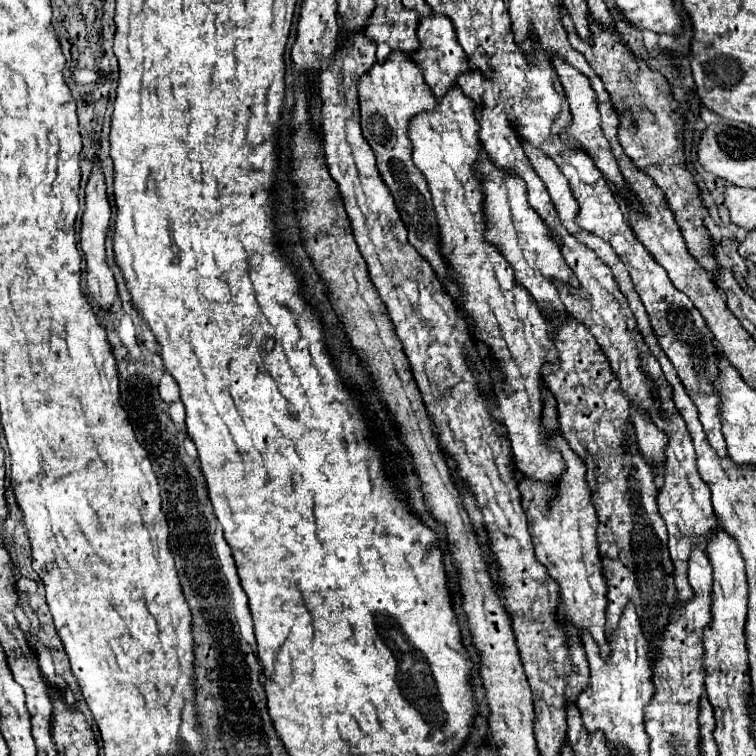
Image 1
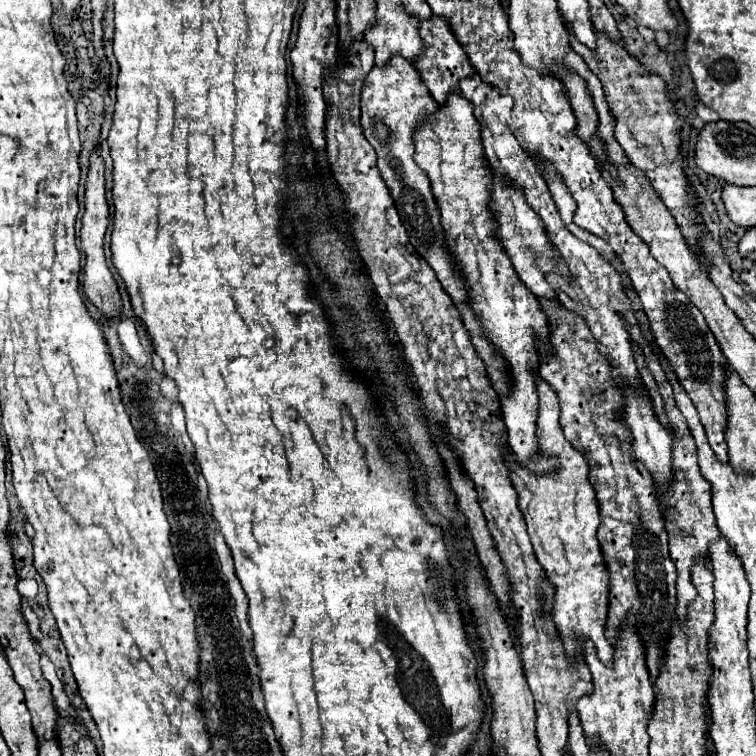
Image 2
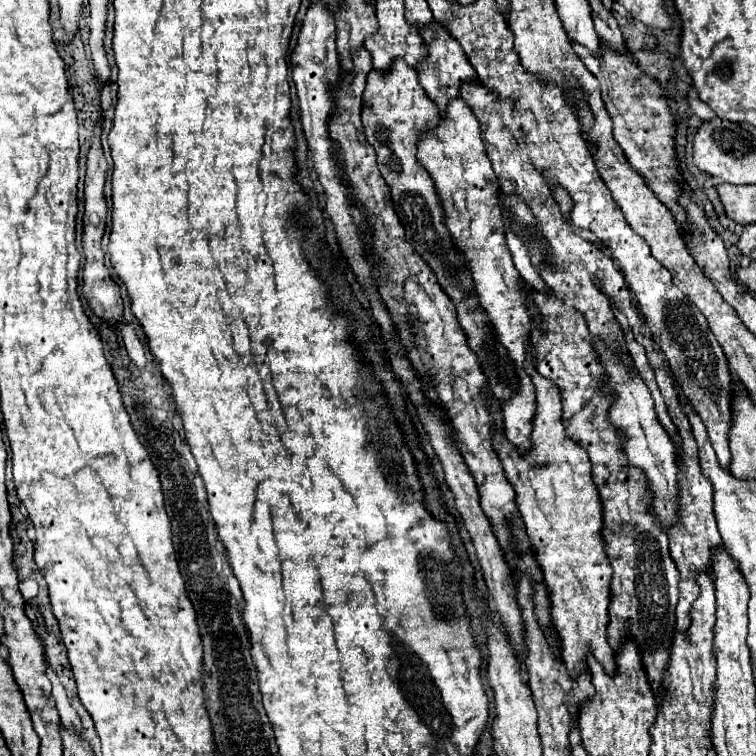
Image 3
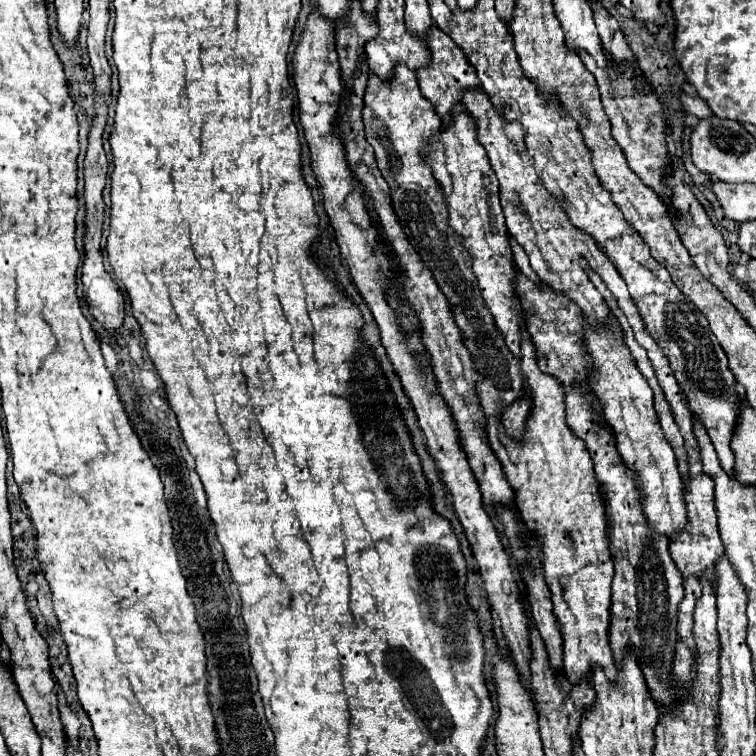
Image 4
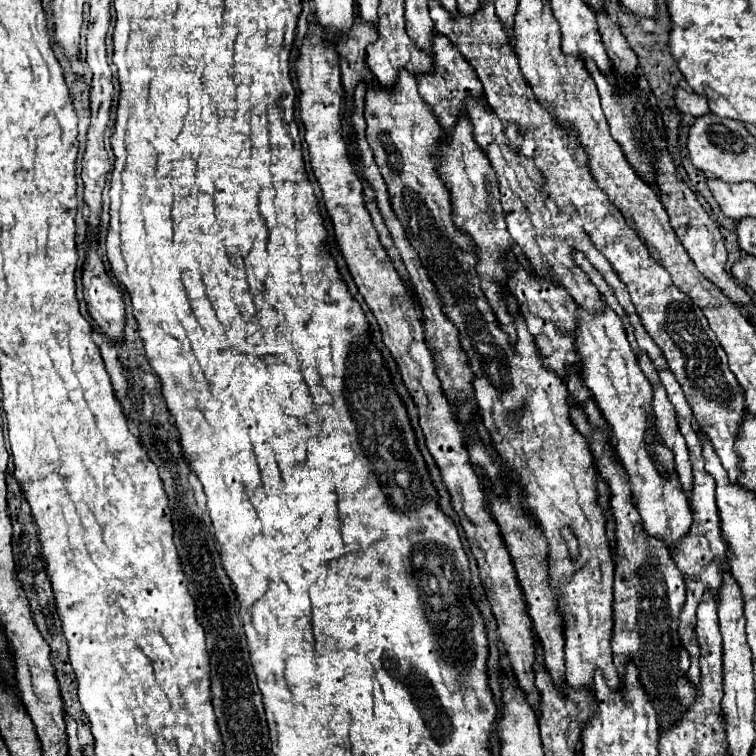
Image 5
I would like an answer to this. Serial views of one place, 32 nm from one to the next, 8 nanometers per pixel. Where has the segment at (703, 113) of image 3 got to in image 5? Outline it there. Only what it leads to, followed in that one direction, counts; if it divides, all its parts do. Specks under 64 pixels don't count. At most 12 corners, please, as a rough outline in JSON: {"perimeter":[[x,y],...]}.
{"perimeter":[[676,90],[676,106],[692,116],[710,114],[704,96]]}

